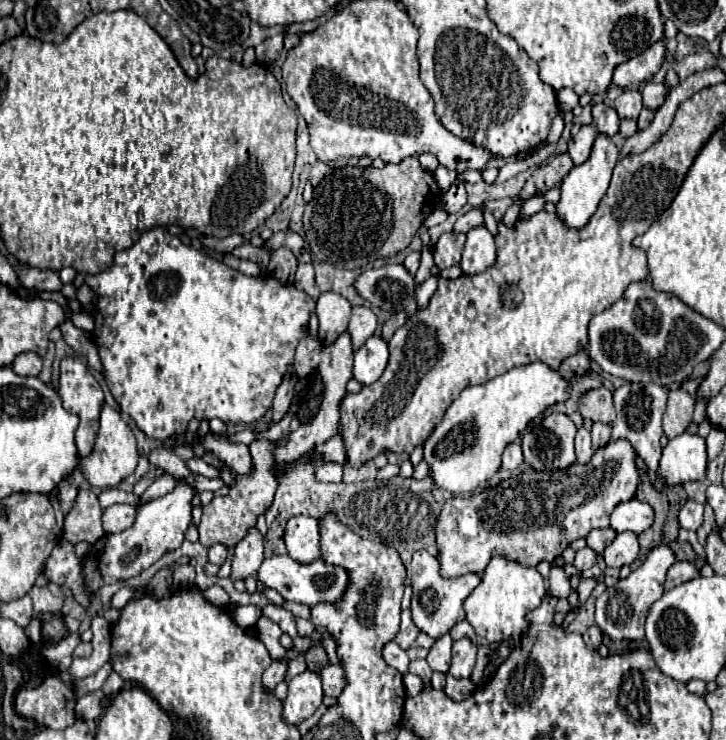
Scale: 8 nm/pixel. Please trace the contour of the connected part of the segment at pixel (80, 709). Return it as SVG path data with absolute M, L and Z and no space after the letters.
M95 690L95 692L89 692L85 696L81 696L77 700L77 716L79 718L85 718L85 720L95 720L101 716L105 708L105 694L101 690Z

